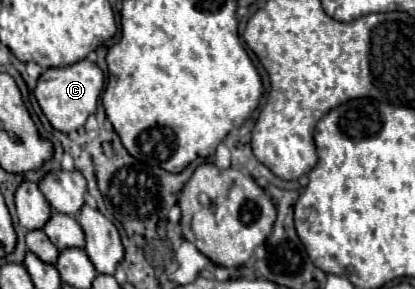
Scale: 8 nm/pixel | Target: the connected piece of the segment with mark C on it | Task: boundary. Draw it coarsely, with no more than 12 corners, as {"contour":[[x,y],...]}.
{"contour":[[84,58],[48,68],[36,96],[68,134],[96,112],[104,74]]}

